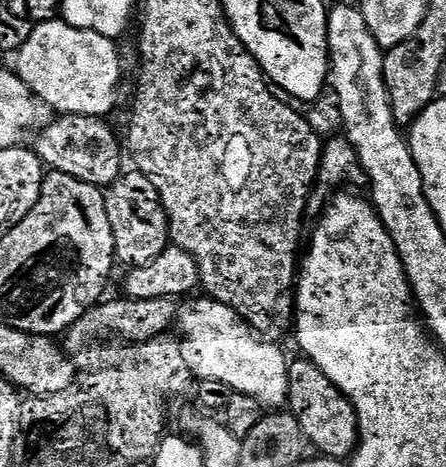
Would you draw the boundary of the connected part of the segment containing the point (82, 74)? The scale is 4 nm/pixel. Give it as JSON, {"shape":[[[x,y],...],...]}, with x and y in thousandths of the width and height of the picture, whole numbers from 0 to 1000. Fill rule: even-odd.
{"shape":[[[126,39],[99,51],[78,51],[65,73],[65,90],[47,99],[38,113],[43,165],[99,214],[126,242],[155,248],[226,248],[247,251],[258,221],[267,214],[267,178],[276,171],[276,137],[267,131],[260,88],[235,81],[200,64],[173,64],[155,56],[137,39]]]}

